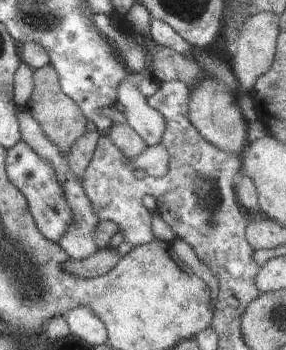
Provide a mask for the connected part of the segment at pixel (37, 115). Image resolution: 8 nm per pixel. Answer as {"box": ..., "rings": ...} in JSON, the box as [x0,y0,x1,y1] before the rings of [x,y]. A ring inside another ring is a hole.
{"box":[27,62,86,156],"rings":[[[49,62],[44,67],[33,69],[34,89],[27,102],[27,112],[40,124],[48,139],[57,145],[66,156],[69,147],[86,132],[86,121],[80,108],[62,90],[55,67]]]}

